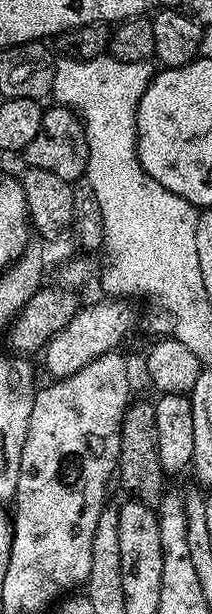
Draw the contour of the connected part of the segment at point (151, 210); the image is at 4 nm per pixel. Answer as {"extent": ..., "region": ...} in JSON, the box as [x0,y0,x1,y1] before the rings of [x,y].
{"extent":[52,54,189,243],"region":[[[109,54],[92,61],[59,58],[54,64],[52,99],[57,106],[70,108],[85,126],[86,144],[90,155],[86,159],[84,177],[92,185],[96,201],[100,201],[104,238],[110,235],[110,239],[182,239],[182,243],[186,243],[186,205],[189,202],[184,201],[184,197],[176,197],[176,193],[164,189],[160,181],[148,177],[138,160],[136,109],[152,78],[150,66],[149,62],[118,61]]]}

